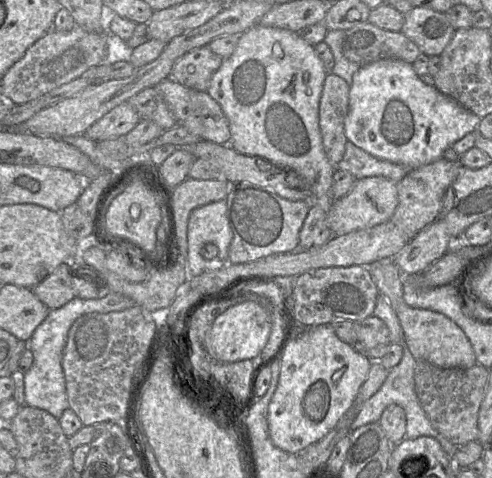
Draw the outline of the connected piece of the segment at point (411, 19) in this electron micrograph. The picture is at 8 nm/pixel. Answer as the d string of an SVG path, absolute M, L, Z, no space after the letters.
M413 7L404 15L401 32L427 56L440 55L456 31L445 12Z

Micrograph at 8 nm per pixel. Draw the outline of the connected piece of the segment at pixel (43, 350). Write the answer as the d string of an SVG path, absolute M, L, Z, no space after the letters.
M110 292L107 296L99 299L81 299L76 297L61 308L50 309L46 319L36 328L32 337L26 341L27 348L31 349L34 356L31 368L24 374L26 405L45 410L55 418L60 419L63 412L70 408L62 367L62 357L71 326L85 314L118 312L135 305L135 302L129 297L120 293Z

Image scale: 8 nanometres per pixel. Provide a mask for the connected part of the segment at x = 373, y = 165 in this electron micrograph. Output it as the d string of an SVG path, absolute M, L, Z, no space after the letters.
M350 141L346 142L344 156L337 169L351 173L356 179L383 177L394 182L410 171L404 166L376 158Z

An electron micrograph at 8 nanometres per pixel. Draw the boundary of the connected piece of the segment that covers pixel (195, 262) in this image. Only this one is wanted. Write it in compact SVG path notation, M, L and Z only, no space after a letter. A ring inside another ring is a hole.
M226 199L194 209L190 214L187 228L189 278L230 264L228 250L232 238ZM206 243L213 243L218 247L216 258L205 260L202 257L200 250Z

